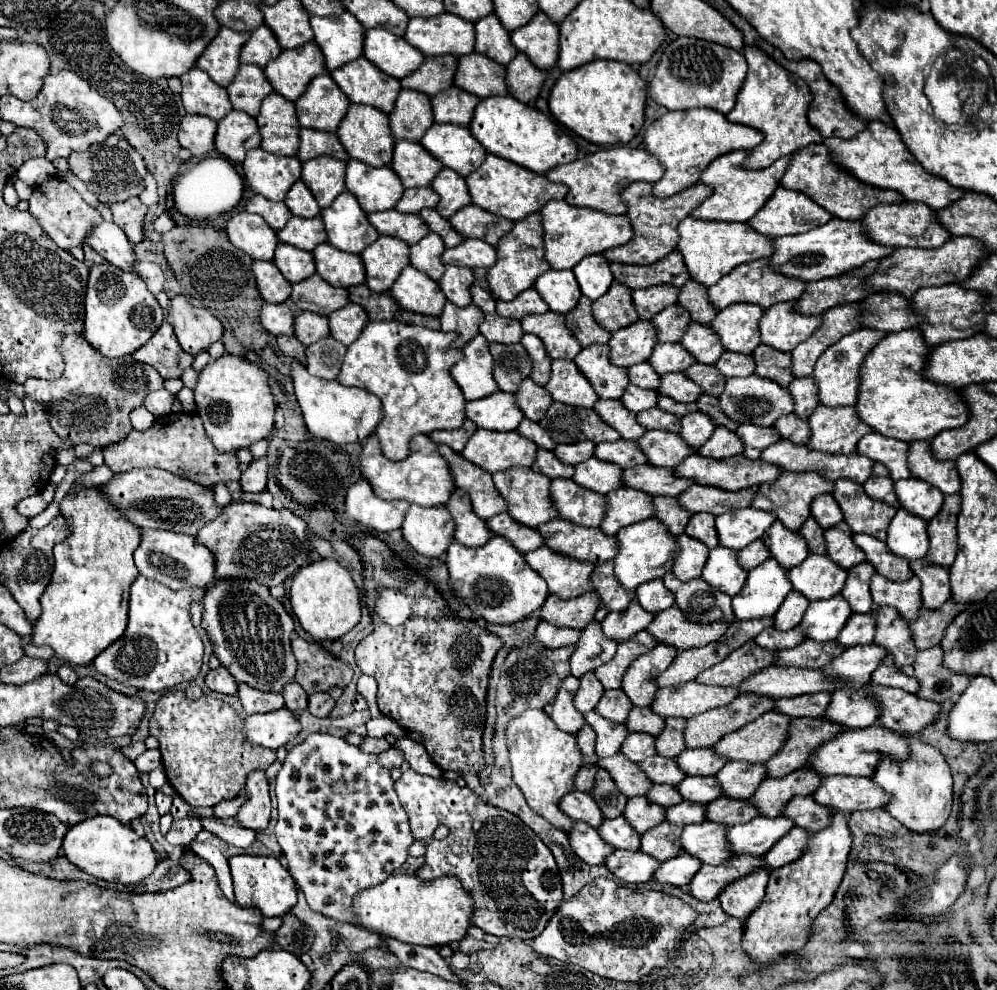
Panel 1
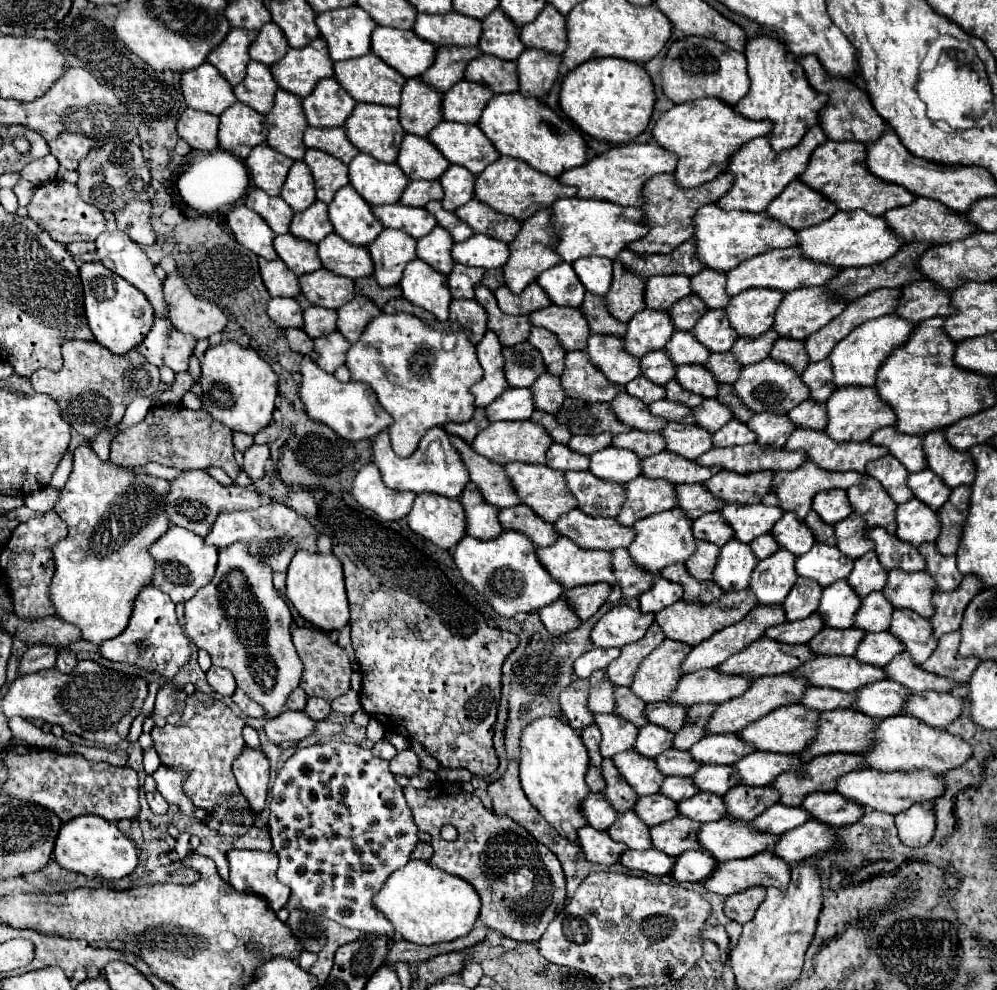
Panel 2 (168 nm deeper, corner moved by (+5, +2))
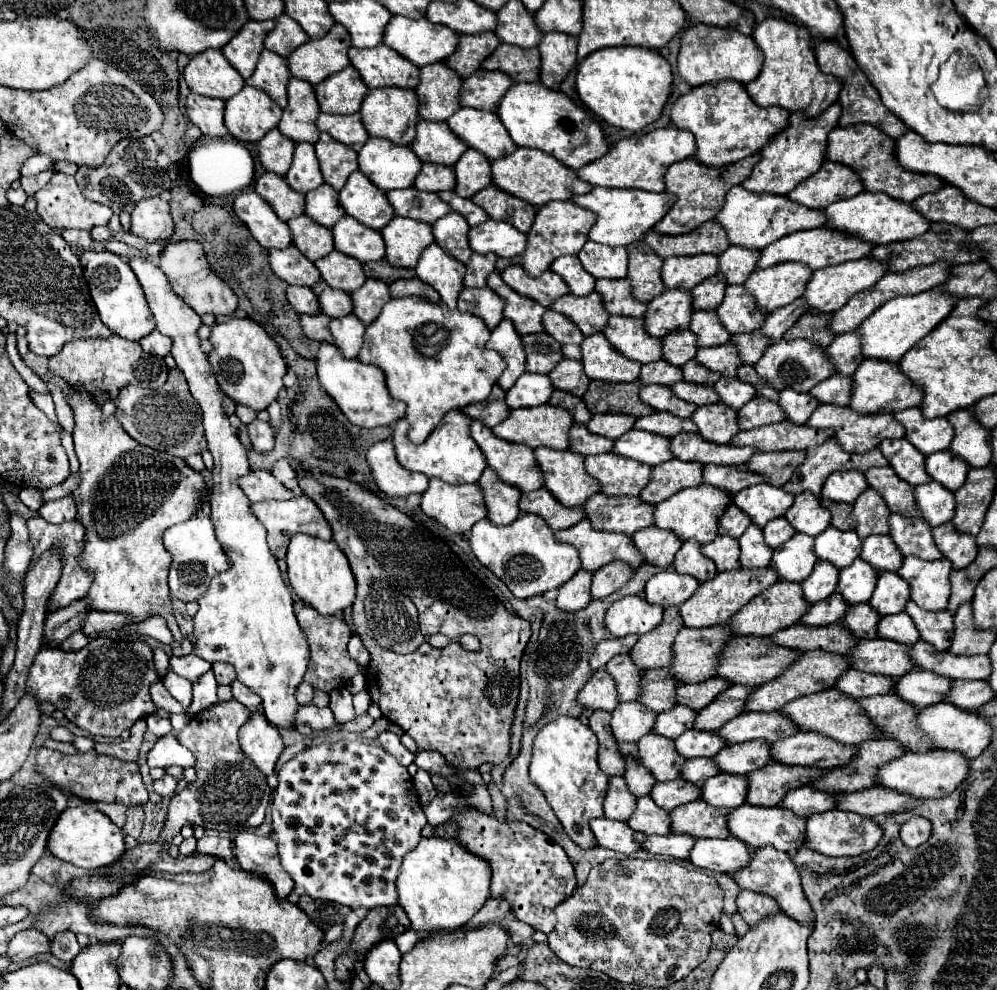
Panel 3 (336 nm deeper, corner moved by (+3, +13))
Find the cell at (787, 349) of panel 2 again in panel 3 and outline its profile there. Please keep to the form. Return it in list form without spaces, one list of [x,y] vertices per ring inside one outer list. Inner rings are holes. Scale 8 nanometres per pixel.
[[[804,313],[798,323],[786,331],[784,339],[786,341],[794,341],[794,339],[808,339],[808,341],[814,341],[822,347],[828,347],[830,341],[834,341],[834,333],[830,333],[828,325],[830,325],[830,319],[832,319],[832,313]]]

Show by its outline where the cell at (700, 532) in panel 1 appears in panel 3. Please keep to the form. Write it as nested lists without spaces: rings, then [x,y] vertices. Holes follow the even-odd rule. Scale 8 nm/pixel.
[[[734,503],[724,511],[724,515],[720,517],[720,527],[718,527],[718,533],[720,535],[730,535],[730,537],[740,537],[748,525],[750,525],[750,517],[746,513],[742,513]]]

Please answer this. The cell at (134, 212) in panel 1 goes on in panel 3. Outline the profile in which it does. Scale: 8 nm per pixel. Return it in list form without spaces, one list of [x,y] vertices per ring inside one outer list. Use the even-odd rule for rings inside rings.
[[[162,197],[140,201],[132,211],[130,231],[146,241],[168,241],[174,233],[168,201],[162,201]]]

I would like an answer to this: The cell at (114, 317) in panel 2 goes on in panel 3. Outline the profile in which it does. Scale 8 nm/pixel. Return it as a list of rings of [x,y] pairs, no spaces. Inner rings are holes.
[[[84,251],[80,255],[80,263],[84,269],[84,279],[88,281],[90,295],[94,299],[94,305],[98,307],[102,323],[112,329],[112,333],[130,339],[140,341],[148,333],[154,331],[154,319],[146,305],[142,287],[138,285],[138,279],[134,277],[134,271],[130,269],[128,261],[124,261],[120,255],[110,251]]]

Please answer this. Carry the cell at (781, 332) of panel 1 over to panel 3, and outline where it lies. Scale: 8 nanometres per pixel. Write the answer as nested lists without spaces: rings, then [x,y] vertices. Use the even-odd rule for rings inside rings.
[[[858,259],[858,261],[846,261],[846,263],[838,263],[838,265],[832,265],[832,267],[824,267],[824,269],[818,269],[814,271],[810,283],[806,285],[806,291],[804,291],[804,297],[810,305],[812,311],[838,311],[842,309],[842,305],[846,305],[846,301],[864,291],[864,289],[870,289],[884,273],[888,271],[888,267],[884,265],[884,261],[876,261],[876,259]]]

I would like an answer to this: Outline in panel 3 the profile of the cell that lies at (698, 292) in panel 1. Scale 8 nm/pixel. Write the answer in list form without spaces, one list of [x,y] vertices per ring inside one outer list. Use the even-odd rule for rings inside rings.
[[[730,245],[728,251],[720,255],[720,273],[724,273],[730,285],[742,285],[756,269],[754,265],[758,263],[758,259],[760,259],[758,249]]]

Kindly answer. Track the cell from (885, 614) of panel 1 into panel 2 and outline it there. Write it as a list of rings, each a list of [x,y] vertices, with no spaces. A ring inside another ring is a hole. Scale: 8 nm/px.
[[[896,608],[892,612],[888,632],[904,644],[916,664],[922,664],[936,648],[936,640],[932,640],[932,626],[926,618],[916,616],[912,610]]]

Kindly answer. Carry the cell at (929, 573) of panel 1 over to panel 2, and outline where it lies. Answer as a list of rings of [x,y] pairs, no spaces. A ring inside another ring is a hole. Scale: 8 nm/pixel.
[[[922,544],[920,548],[922,558],[926,560],[924,572],[934,578],[936,592],[952,592],[960,582],[962,576],[956,572],[956,558],[954,556],[940,556],[934,544]]]

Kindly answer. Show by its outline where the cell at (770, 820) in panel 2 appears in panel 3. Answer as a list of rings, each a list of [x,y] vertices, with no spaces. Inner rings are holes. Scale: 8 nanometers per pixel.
[[[802,785],[802,787],[790,791],[780,805],[786,809],[792,809],[796,815],[810,817],[814,813],[824,813],[824,811],[836,809],[836,795],[818,791],[812,785]]]

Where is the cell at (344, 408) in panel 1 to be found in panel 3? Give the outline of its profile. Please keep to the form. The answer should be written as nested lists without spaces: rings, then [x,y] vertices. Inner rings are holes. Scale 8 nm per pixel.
[[[322,343],[320,353],[316,357],[318,361],[318,377],[326,393],[334,397],[342,413],[346,413],[348,421],[354,421],[354,425],[362,427],[378,427],[378,425],[394,425],[398,419],[406,413],[406,403],[394,399],[388,393],[384,371],[376,365],[360,363],[358,359],[346,359],[332,343]]]

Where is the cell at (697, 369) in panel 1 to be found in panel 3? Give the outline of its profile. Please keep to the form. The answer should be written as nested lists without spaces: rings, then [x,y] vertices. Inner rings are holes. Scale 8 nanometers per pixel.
[[[752,331],[752,333],[744,333],[744,335],[732,335],[730,341],[738,347],[742,361],[748,363],[748,365],[754,365],[772,343],[760,331]]]

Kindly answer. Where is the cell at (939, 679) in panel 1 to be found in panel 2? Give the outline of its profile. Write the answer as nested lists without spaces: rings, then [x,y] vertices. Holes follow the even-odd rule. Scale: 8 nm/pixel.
[[[958,632],[942,636],[932,656],[924,664],[920,664],[920,668],[936,676],[944,676],[956,684],[966,684],[980,662],[976,662],[974,658],[960,658],[956,652],[958,642],[960,642]]]

